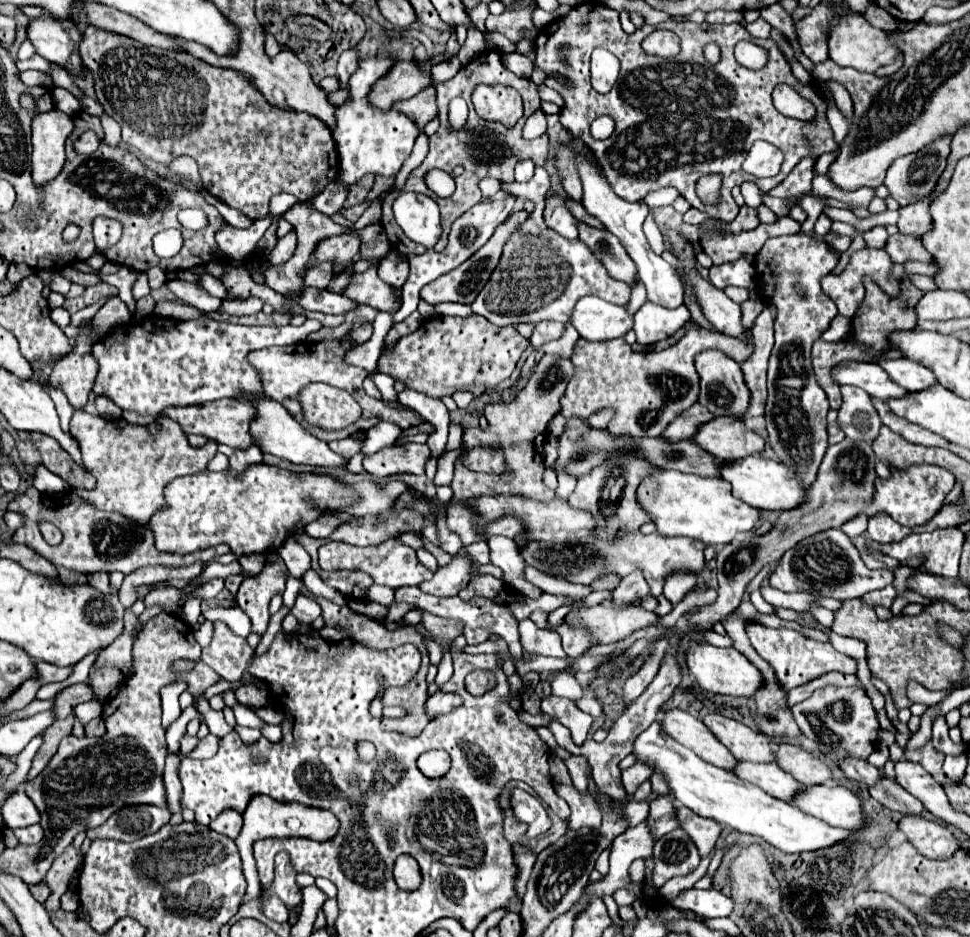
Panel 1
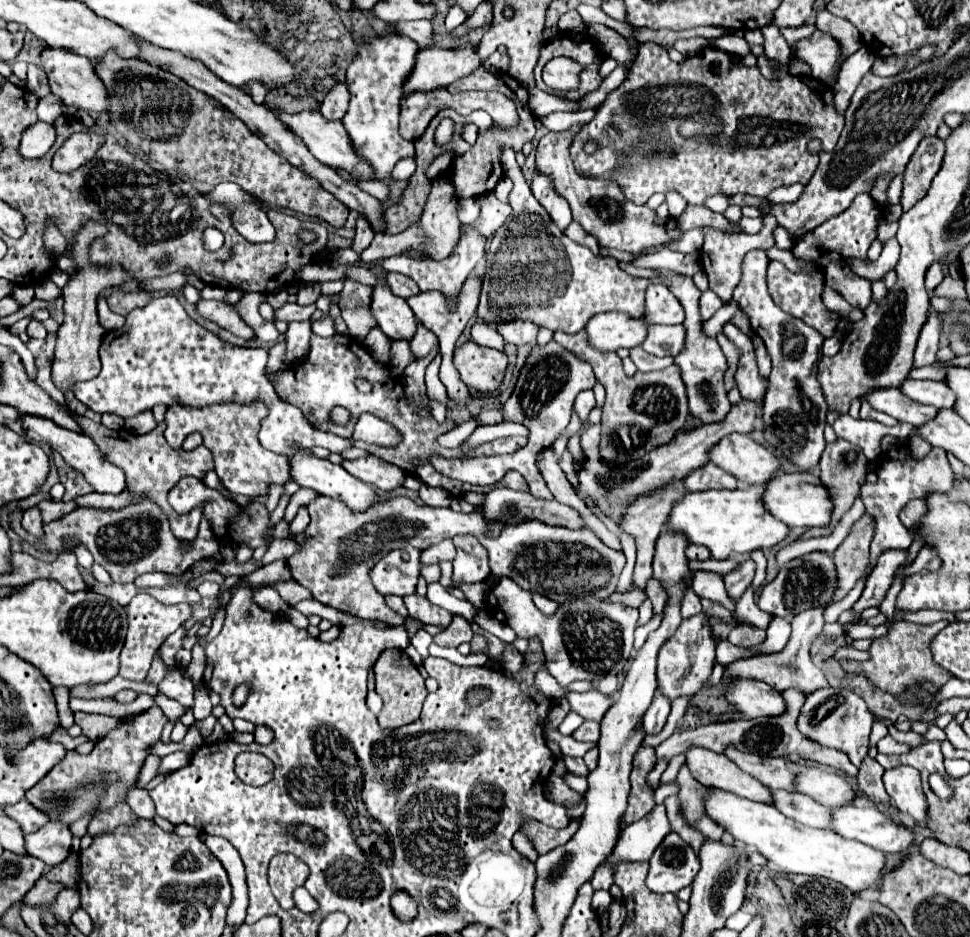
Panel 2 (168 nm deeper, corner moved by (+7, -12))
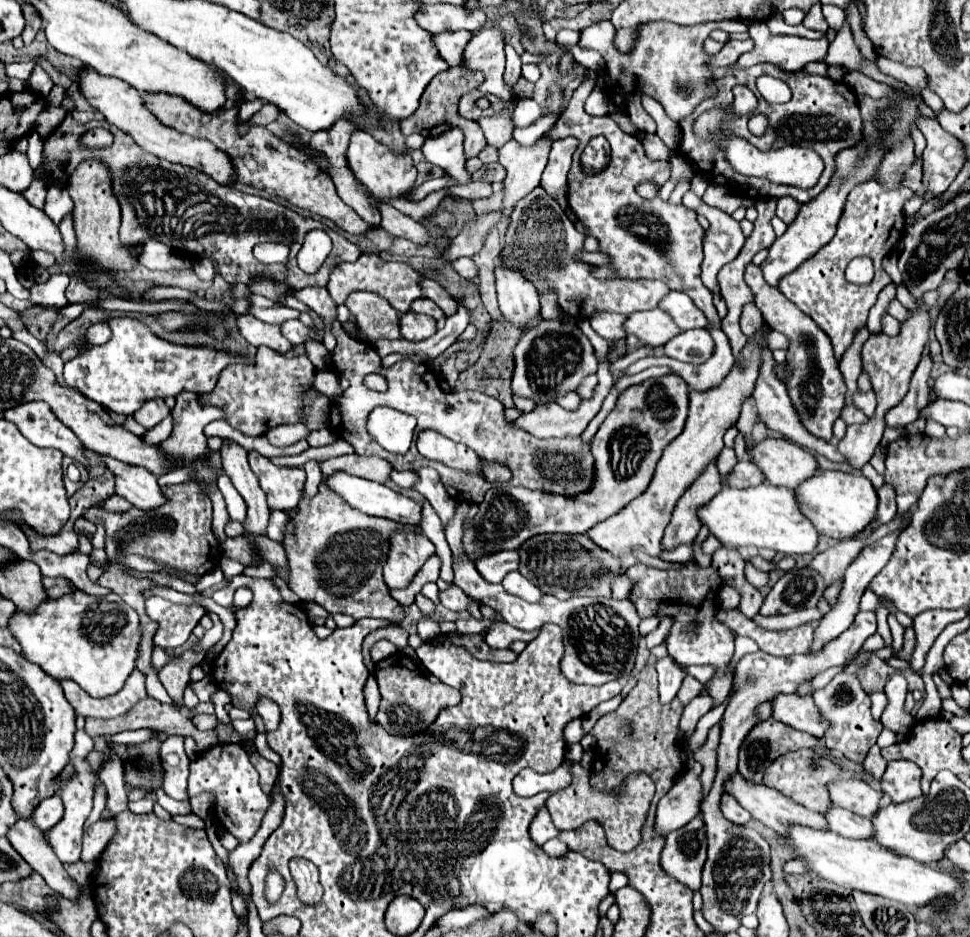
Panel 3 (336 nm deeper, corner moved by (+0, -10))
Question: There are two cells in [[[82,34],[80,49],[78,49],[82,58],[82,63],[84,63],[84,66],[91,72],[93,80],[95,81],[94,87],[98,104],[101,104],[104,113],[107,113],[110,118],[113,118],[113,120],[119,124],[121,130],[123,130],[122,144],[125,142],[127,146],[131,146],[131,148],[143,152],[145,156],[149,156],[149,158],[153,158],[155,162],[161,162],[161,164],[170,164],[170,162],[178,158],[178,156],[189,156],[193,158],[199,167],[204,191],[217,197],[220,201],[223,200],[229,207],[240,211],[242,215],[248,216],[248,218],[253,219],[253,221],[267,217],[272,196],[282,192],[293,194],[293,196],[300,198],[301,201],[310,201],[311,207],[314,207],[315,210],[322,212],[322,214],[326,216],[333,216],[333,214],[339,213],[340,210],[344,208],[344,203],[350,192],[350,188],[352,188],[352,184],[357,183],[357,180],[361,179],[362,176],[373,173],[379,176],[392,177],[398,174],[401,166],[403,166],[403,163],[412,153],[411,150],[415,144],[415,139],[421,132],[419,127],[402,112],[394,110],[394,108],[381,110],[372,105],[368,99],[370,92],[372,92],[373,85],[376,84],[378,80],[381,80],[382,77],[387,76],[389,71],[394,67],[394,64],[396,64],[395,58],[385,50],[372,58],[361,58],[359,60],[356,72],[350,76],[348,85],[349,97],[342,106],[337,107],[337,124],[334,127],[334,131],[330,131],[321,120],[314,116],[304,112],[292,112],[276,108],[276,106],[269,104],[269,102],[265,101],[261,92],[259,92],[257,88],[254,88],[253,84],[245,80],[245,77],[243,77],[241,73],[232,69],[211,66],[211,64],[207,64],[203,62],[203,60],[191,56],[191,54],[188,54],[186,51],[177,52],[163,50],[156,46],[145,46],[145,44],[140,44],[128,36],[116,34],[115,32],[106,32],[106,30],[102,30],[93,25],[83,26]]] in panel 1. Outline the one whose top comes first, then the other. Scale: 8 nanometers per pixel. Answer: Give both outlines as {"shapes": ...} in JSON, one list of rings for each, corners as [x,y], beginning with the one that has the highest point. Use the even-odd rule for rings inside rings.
{"shapes":[[[[83,26],[78,52],[82,63],[95,81],[98,104],[123,130],[123,142],[155,162],[170,164],[178,156],[189,156],[197,162],[204,191],[223,200],[248,218],[260,220],[269,214],[274,194],[286,192],[312,201],[339,178],[338,152],[332,131],[314,116],[276,108],[265,101],[241,73],[217,68],[186,51],[163,50],[145,46],[115,32],[97,26]]],[[[383,50],[372,58],[361,58],[356,72],[350,76],[349,97],[342,106],[337,107],[337,124],[332,131],[338,152],[338,182],[328,184],[322,194],[310,201],[311,207],[326,216],[333,216],[344,208],[352,184],[357,183],[362,176],[369,173],[384,177],[395,176],[412,153],[415,139],[421,132],[419,127],[402,112],[394,108],[381,110],[372,105],[368,99],[373,85],[387,76],[394,64],[396,64],[395,58]]]]}

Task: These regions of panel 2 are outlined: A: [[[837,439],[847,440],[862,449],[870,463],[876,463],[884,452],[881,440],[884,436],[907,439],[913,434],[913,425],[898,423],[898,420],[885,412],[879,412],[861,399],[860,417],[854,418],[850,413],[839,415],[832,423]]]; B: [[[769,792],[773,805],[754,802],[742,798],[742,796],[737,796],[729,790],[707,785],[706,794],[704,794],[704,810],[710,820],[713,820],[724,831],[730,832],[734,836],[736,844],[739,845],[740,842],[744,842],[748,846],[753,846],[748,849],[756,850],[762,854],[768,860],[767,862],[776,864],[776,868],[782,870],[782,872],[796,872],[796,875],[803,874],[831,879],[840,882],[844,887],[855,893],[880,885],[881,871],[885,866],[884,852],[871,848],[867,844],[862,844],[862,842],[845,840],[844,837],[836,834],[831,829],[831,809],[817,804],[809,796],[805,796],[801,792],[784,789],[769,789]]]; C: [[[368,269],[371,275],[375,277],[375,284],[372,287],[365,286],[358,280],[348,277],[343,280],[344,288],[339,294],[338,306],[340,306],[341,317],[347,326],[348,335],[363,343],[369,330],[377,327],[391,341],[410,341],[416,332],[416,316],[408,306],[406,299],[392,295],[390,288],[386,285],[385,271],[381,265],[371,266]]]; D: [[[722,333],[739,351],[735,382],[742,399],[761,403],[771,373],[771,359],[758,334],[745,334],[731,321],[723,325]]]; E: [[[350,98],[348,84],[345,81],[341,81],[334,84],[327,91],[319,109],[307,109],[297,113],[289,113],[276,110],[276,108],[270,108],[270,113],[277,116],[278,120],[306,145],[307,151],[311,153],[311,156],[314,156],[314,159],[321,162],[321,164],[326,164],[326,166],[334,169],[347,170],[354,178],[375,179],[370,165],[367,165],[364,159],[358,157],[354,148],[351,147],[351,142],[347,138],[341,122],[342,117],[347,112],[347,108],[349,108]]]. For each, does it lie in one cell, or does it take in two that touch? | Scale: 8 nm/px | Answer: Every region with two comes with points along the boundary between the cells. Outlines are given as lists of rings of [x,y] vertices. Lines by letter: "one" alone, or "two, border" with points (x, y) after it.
A: two, border (860, 417), (888, 426), (898, 424)
B: two, border (772, 805), (799, 823), (811, 827), (830, 829)
C: two, border (371, 287), (368, 310), (377, 326)
D: two, border (751, 335), (750, 338), (757, 369), (759, 375), (765, 380)
E: two, border (319, 109), (327, 118), (340, 120)

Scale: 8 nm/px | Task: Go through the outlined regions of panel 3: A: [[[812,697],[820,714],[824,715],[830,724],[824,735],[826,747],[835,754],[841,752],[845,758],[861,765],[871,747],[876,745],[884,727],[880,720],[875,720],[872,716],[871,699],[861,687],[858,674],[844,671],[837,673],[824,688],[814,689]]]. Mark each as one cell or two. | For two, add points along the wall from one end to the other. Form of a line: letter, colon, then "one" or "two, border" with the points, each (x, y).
A: one

